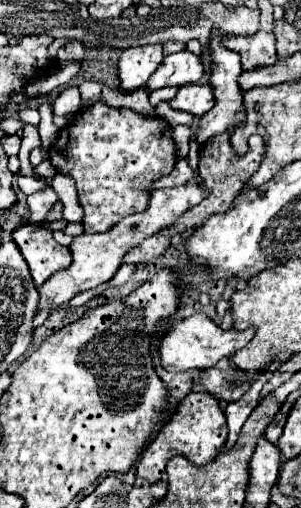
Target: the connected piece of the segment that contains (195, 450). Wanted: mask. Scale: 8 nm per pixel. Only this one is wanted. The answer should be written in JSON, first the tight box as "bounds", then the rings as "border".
{"bounds":[137,392,227,484],"border":[[[191,392],[179,402],[177,410],[169,418],[169,422],[159,430],[155,440],[143,450],[137,464],[137,478],[145,480],[147,484],[159,482],[165,474],[165,464],[173,456],[183,456],[195,466],[205,466],[221,452],[225,440],[227,440],[227,422],[219,402],[207,392]]]}

